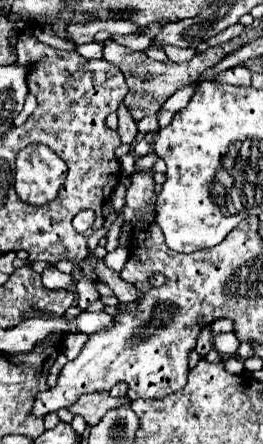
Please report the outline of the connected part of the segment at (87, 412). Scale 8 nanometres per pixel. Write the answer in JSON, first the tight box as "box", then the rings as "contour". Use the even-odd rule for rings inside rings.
{"box":[68,392,128,426],"contour":[[[92,392],[78,398],[76,404],[72,404],[68,410],[72,416],[82,416],[88,426],[94,426],[110,408],[116,408],[118,404],[126,404],[128,398],[114,398],[110,392]]]}

